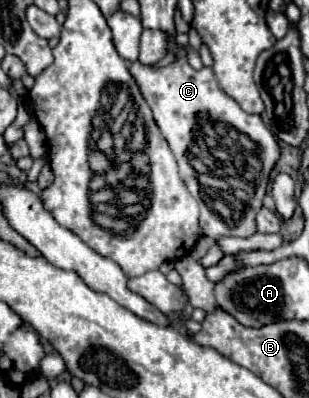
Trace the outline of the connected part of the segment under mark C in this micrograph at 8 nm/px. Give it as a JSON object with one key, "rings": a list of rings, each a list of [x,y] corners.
{"rings":[[[184,54],[182,60],[166,68],[132,62],[130,72],[176,156],[182,180],[198,200],[204,236],[212,240],[252,236],[256,232],[254,218],[266,194],[268,174],[280,156],[280,146],[262,118],[244,112],[236,100],[224,94],[212,68],[194,70]]]}

